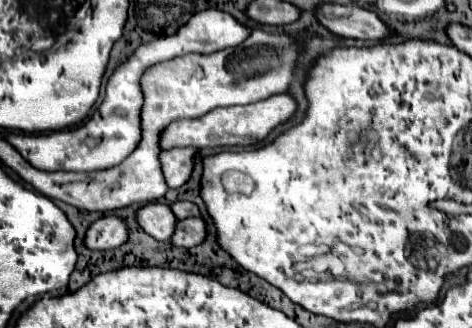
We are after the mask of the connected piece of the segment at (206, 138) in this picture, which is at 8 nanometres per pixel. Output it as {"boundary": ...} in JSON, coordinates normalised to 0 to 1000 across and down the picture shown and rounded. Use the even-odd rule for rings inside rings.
{"boundary":[[[604,280],[583,287],[561,305],[523,317],[523,323],[485,323],[485,329],[456,329],[451,341],[417,360],[417,366],[375,366],[371,378],[354,384],[341,439],[345,457],[375,451],[375,445],[400,445],[400,451],[460,451],[460,445],[532,445],[561,415],[574,409],[578,390],[612,372],[629,348],[629,305]]]}

